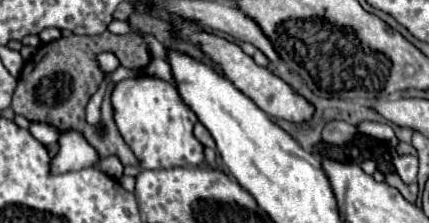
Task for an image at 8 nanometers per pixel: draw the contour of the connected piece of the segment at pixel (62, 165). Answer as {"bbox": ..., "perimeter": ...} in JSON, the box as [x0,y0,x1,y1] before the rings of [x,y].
{"bbox":[51,131,101,174],"perimeter":[[[67,131],[59,138],[59,152],[51,160],[51,170],[55,174],[59,172],[69,172],[69,170],[81,170],[89,166],[97,166],[101,156],[97,148],[93,148],[81,132]]]}

